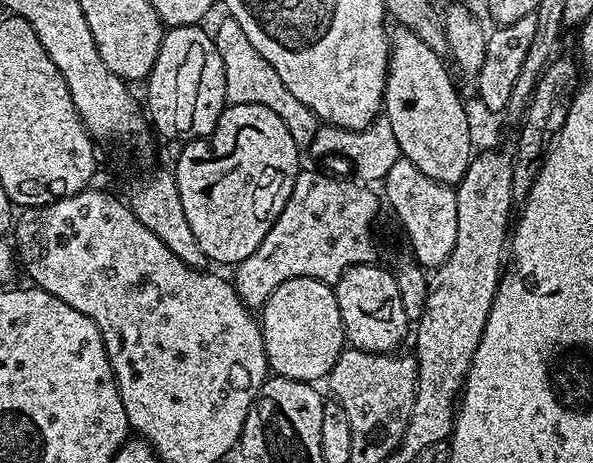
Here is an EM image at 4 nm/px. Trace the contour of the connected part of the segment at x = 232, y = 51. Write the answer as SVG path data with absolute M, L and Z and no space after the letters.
M223 17L216 29L213 29L213 43L224 63L224 87L226 102L235 104L259 104L278 114L287 131L294 138L298 148L307 149L315 137L320 120L303 105L297 97L292 96L287 87L283 85L275 69L263 59L251 45L243 29L234 19Z

